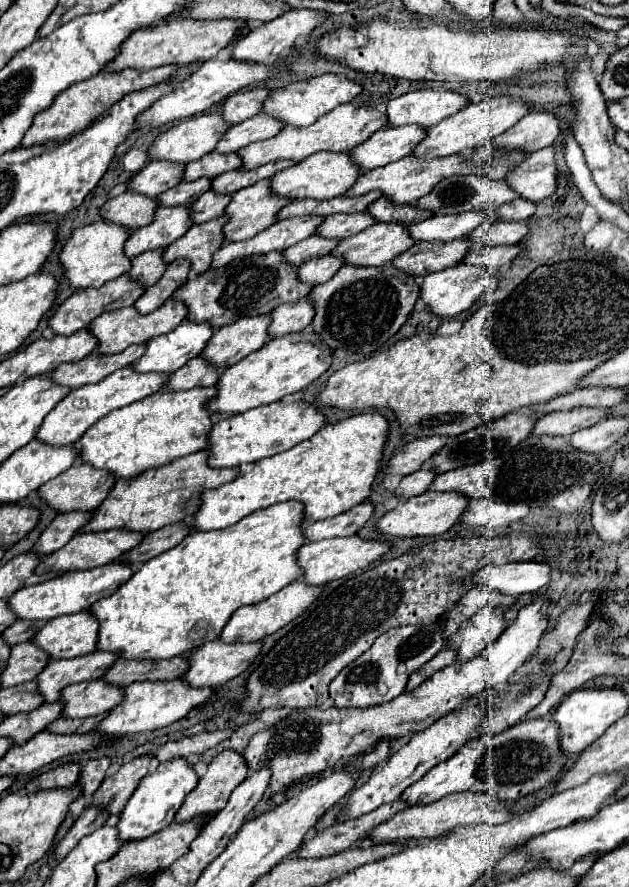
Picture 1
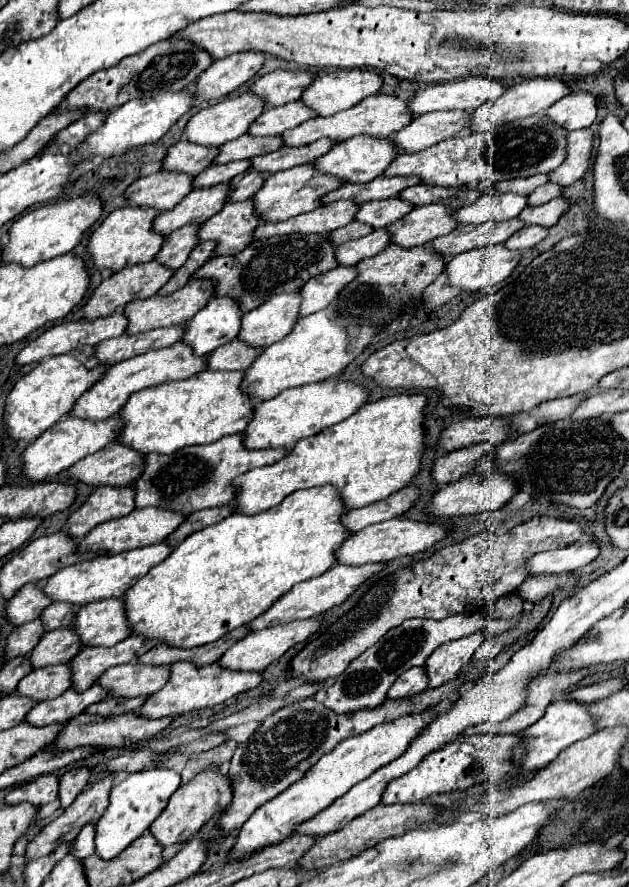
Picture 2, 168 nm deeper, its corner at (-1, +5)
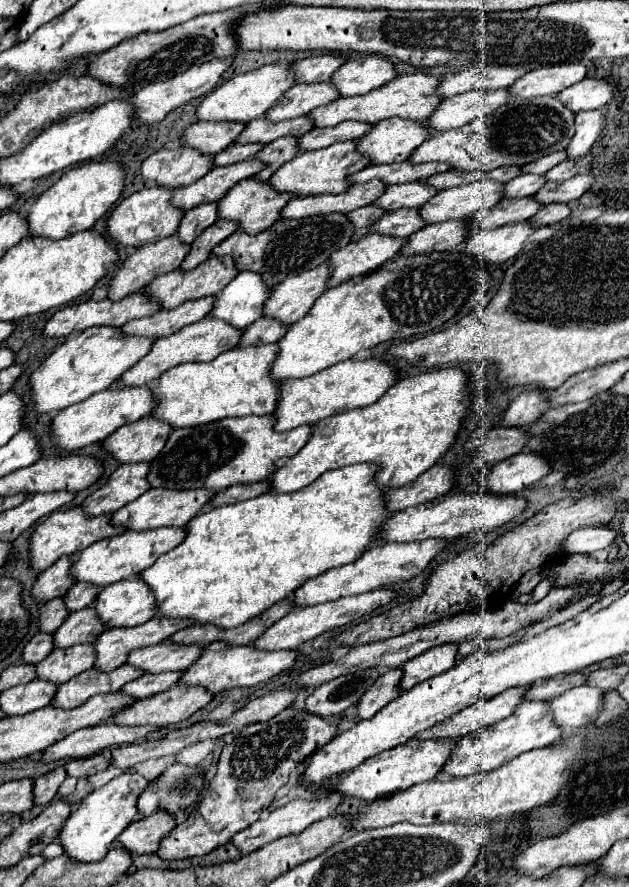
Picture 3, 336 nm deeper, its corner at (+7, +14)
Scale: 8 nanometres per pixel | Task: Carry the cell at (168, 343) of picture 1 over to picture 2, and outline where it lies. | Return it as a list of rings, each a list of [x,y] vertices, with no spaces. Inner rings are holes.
[[[212,297],[192,319],[186,321],[186,331],[180,343],[188,345],[194,355],[204,357],[218,345],[234,341],[240,329],[240,309],[232,299]]]

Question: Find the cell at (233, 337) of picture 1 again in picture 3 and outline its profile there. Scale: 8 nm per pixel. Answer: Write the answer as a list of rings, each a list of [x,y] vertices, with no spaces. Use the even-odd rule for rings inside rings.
[[[328,262],[302,274],[288,276],[288,280],[284,280],[282,284],[278,284],[278,288],[272,290],[272,296],[264,304],[264,314],[284,320],[286,324],[298,322],[326,292],[330,276],[332,268]]]

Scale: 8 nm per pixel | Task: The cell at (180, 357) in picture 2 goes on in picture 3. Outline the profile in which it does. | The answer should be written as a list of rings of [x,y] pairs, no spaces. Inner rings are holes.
[[[206,316],[204,320],[200,320],[196,324],[188,324],[186,328],[178,330],[172,336],[158,338],[156,344],[152,346],[150,354],[144,356],[136,366],[132,366],[124,376],[120,376],[118,384],[122,384],[122,386],[146,386],[152,380],[160,378],[160,374],[170,370],[172,366],[178,366],[178,364],[184,364],[184,362],[210,362],[218,354],[236,348],[238,342],[240,342],[242,332],[244,330],[238,330],[238,328],[230,326],[228,322],[224,322],[220,318],[208,318]]]

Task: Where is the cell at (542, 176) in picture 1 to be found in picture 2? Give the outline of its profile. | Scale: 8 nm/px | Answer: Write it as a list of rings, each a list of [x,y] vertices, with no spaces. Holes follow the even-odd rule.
[[[588,129],[570,131],[566,135],[566,159],[558,169],[548,173],[548,177],[550,177],[548,181],[556,183],[560,187],[572,185],[588,169],[590,153],[592,153],[592,133]]]

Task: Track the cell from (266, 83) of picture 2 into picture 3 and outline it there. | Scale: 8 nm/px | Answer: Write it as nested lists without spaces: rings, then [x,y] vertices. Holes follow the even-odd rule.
[[[318,54],[308,56],[292,64],[292,72],[296,74],[298,82],[328,82],[334,72],[346,62],[346,56],[338,54]]]

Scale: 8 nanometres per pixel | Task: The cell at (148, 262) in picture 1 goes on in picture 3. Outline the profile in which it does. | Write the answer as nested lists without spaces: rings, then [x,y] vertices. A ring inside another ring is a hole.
[[[206,202],[198,204],[192,210],[188,210],[180,222],[180,228],[176,236],[182,242],[192,244],[208,226],[212,226],[218,220],[218,202]]]

